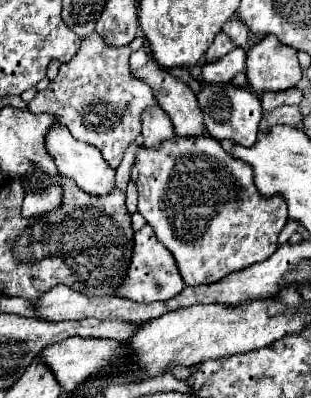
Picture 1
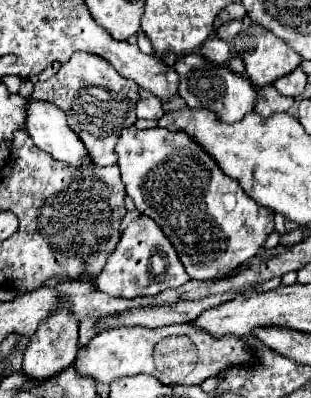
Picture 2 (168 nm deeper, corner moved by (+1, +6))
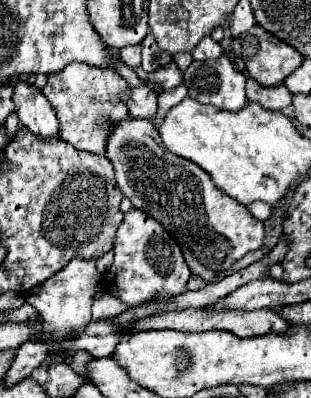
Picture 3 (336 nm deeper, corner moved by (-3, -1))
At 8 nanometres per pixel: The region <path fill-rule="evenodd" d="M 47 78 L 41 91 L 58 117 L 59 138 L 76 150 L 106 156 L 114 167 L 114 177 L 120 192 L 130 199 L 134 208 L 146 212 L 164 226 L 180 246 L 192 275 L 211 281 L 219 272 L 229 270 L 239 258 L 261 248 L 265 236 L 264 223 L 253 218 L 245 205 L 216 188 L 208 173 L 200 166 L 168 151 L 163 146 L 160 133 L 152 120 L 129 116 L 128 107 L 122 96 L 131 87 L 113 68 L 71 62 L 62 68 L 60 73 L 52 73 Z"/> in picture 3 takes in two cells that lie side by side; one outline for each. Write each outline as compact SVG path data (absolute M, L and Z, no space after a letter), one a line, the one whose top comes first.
M71 62L60 73L52 73L47 78L41 91L58 117L59 138L76 150L105 156L112 128L129 116L128 107L122 99L131 88L129 84L113 68L82 62Z
M133 116L120 120L108 136L105 156L114 167L116 185L123 196L130 199L134 208L146 212L164 226L180 246L192 275L211 281L219 272L229 270L239 258L261 248L265 236L264 223L253 218L245 205L216 188L208 173L200 166L168 151L163 146L160 133L152 122L152 120L133 118Z

